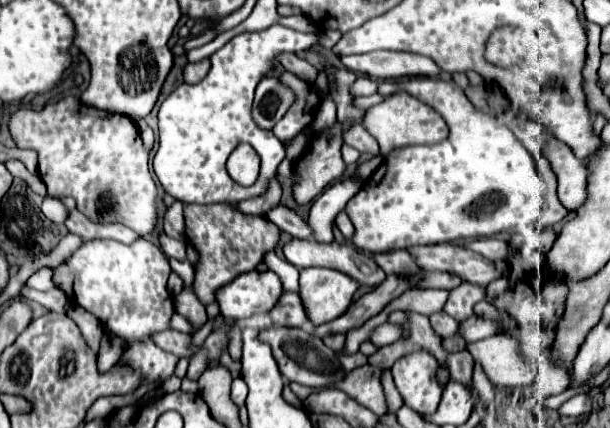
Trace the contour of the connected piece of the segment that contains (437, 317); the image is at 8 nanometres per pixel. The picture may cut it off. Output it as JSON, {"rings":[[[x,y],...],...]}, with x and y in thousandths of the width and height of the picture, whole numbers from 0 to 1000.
{"rings":[[[730,727],[707,731],[707,736],[703,736],[703,745],[707,745],[710,769],[713,769],[726,792],[739,787],[739,783],[749,773],[749,750],[746,750],[739,736],[733,736]]]}

